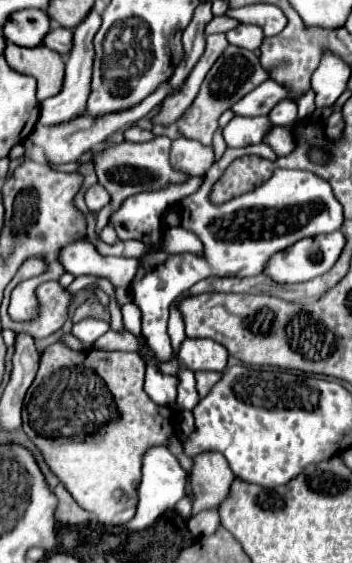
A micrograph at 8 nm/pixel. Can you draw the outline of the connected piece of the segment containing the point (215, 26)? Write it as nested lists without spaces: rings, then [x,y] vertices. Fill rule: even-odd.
[[[214,16],[210,22],[208,22],[208,26],[204,28],[204,34],[208,36],[208,34],[214,34],[214,32],[228,32],[230,28],[236,28],[236,20],[232,20],[232,18],[228,18],[228,16]]]

